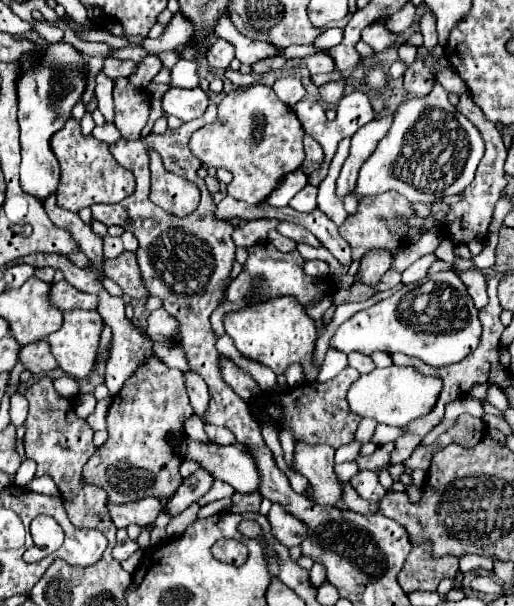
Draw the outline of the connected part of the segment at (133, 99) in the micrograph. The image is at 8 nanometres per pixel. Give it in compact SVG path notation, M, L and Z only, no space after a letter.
M131 82L113 84L115 100L115 126L125 140L141 138L141 130L149 120L149 96L135 88Z

